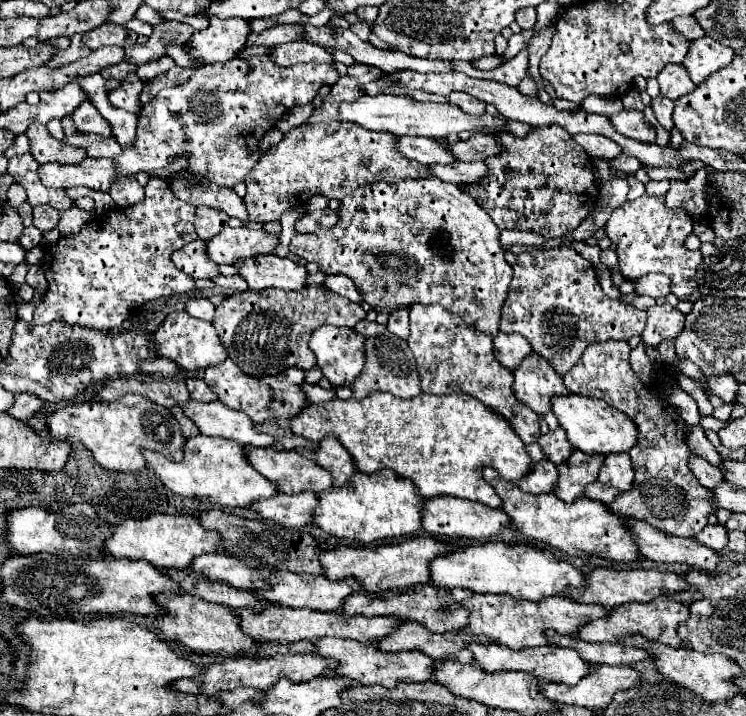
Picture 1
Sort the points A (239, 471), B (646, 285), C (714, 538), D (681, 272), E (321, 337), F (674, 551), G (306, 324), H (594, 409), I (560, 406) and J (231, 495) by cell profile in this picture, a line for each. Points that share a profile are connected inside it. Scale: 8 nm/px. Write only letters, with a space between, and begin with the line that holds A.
A J
B
C
D
E
F
G
H I

